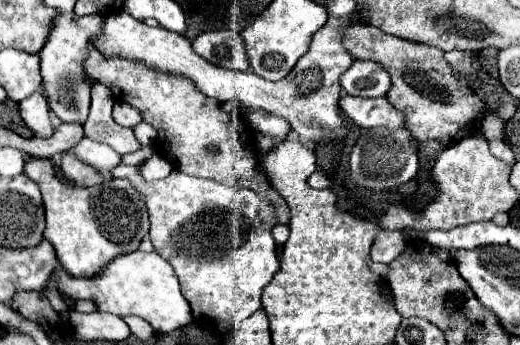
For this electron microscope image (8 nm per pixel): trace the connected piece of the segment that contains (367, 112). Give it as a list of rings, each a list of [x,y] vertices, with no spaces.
[[[340,98],[340,108],[350,116],[360,128],[384,126],[388,130],[404,128],[404,114],[398,112],[388,98]]]

